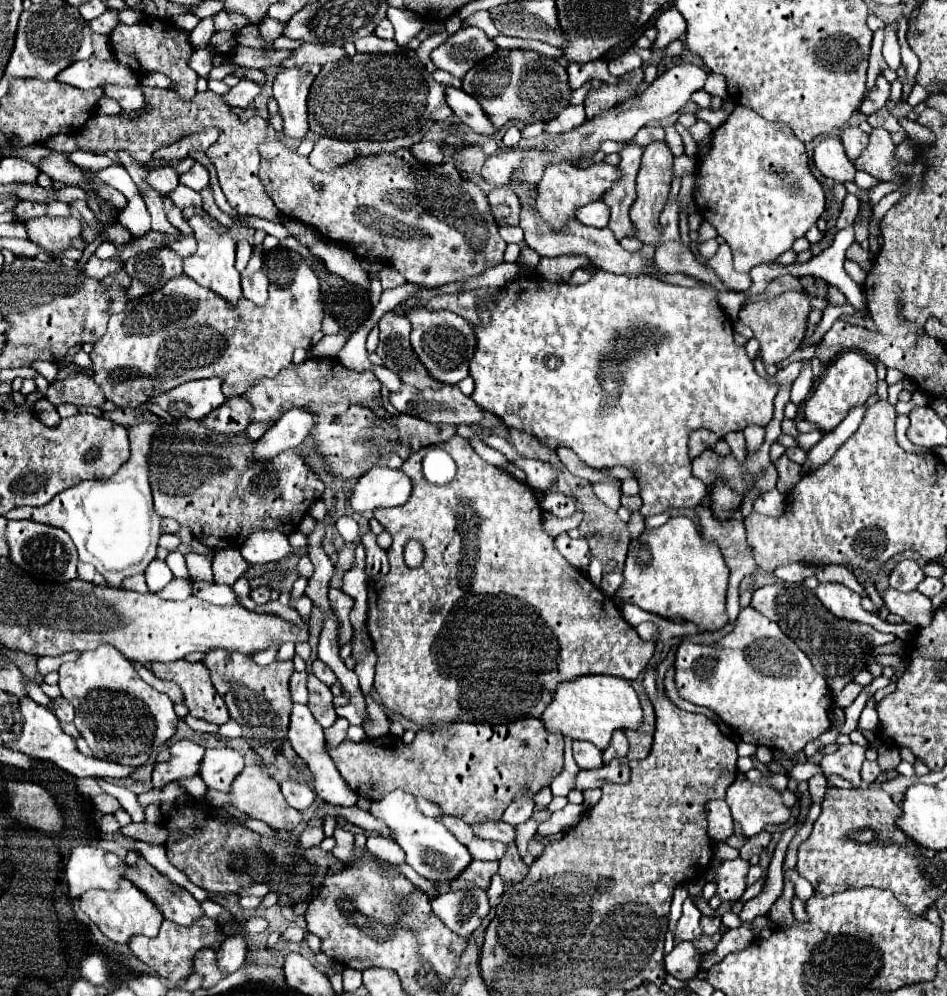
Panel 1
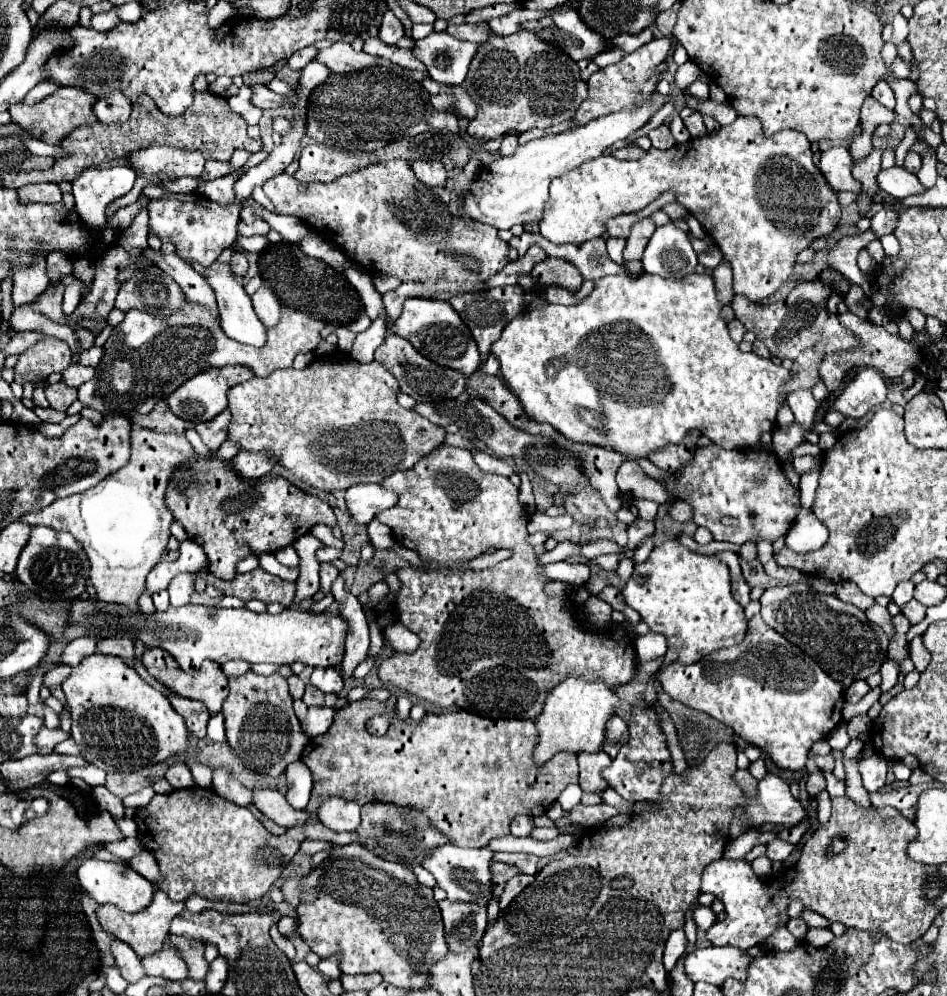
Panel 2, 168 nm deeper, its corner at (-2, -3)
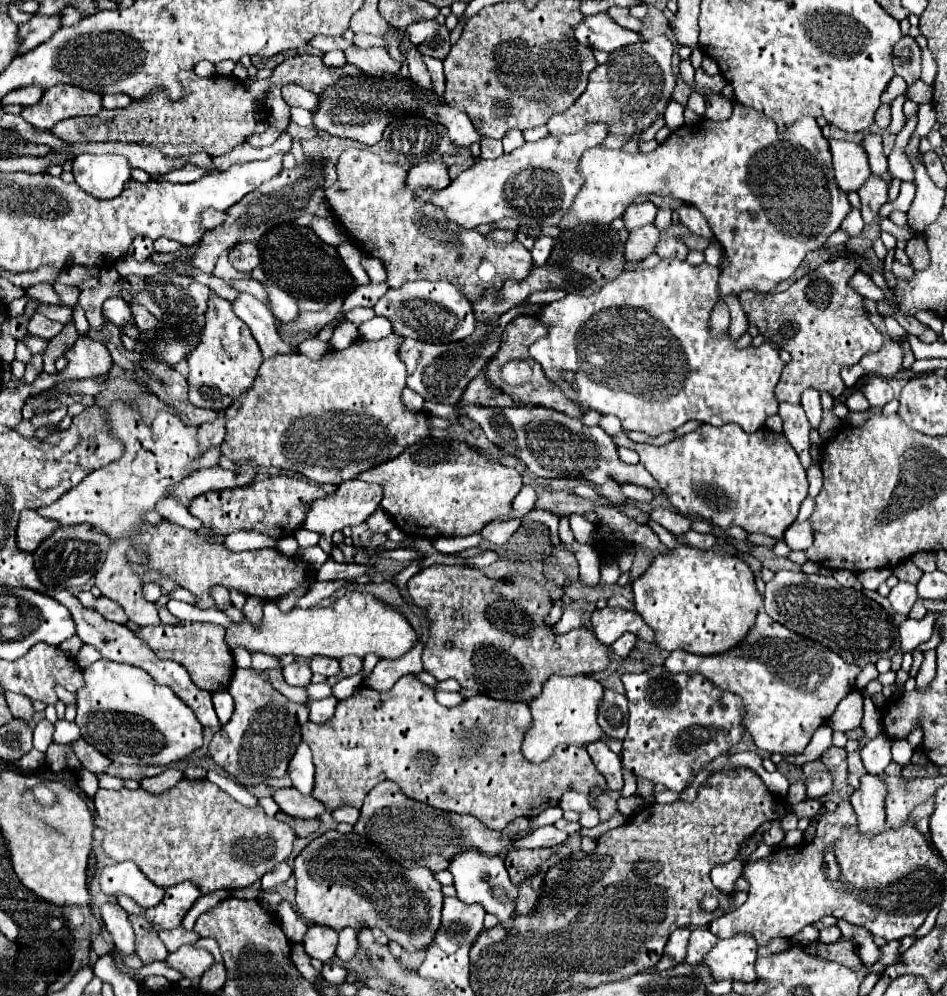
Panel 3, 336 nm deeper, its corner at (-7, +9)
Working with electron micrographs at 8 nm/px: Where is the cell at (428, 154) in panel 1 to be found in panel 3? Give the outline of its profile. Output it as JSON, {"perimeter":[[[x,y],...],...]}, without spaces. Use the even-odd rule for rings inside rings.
{"perimeter":[[[436,160],[436,162],[422,162],[422,164],[412,166],[408,170],[408,178],[406,178],[406,186],[410,190],[418,190],[418,188],[442,190],[448,184],[450,184],[448,168],[440,160]]]}

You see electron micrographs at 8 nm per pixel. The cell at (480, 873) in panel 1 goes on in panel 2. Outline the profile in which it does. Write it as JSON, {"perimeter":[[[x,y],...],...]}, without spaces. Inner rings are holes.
{"perimeter":[[[495,862],[495,864],[491,866],[491,874],[493,874],[493,896],[501,896],[505,882],[507,882],[511,876],[515,876],[517,872],[519,872],[519,870],[517,870],[515,866]]]}

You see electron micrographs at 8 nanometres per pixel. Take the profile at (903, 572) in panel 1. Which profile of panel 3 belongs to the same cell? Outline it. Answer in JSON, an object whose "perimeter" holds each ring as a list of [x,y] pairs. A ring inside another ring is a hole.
{"perimeter":[[[898,582],[898,586],[894,586],[888,594],[888,600],[894,608],[894,612],[900,616],[900,618],[906,618],[910,608],[914,606],[918,594],[916,594],[916,586],[914,584],[908,584],[908,582]]]}

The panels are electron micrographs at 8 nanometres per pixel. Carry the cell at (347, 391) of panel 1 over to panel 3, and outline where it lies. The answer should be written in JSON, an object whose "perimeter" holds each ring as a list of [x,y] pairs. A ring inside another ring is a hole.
{"perimeter":[[[390,334],[382,340],[362,340],[358,338],[350,348],[346,350],[328,350],[320,360],[310,360],[302,354],[292,354],[292,356],[276,356],[276,358],[270,358],[266,360],[262,366],[260,366],[260,372],[256,376],[256,382],[254,386],[242,394],[242,398],[238,402],[234,402],[234,406],[230,406],[224,416],[226,416],[226,438],[220,446],[220,452],[224,458],[236,462],[236,464],[244,464],[244,462],[252,462],[254,466],[258,468],[284,468],[284,470],[292,470],[292,472],[298,472],[302,476],[306,476],[308,480],[316,482],[316,484],[342,484],[346,480],[352,480],[356,478],[360,472],[364,470],[370,470],[386,460],[392,460],[396,456],[402,454],[402,450],[406,450],[408,446],[424,440],[430,432],[428,428],[428,422],[426,422],[426,414],[424,412],[408,412],[404,406],[402,406],[402,400],[400,400],[400,392],[404,388],[404,382],[400,380],[406,380],[406,366],[404,362],[398,358],[398,350],[402,346],[402,336],[398,334]]]}

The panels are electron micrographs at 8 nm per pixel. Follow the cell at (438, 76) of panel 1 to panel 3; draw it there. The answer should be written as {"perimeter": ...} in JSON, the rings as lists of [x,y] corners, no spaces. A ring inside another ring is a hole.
{"perimeter":[[[348,48],[344,54],[350,64],[358,66],[368,76],[382,76],[386,72],[390,72],[390,74],[400,72],[400,64],[396,60],[392,60],[384,48],[368,48],[368,50]]]}

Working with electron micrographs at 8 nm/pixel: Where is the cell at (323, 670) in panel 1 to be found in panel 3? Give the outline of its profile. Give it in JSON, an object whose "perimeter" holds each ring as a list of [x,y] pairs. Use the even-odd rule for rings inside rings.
{"perimeter":[[[314,656],[310,662],[310,670],[324,674],[324,676],[336,676],[340,672],[340,664],[334,658],[326,658],[326,656]]]}

